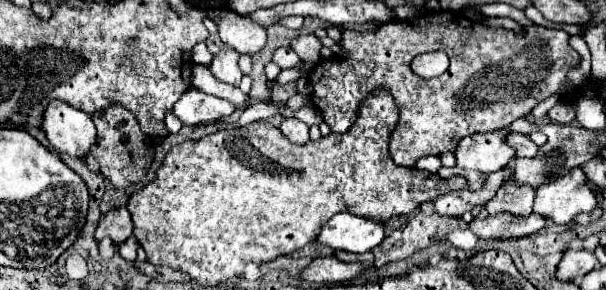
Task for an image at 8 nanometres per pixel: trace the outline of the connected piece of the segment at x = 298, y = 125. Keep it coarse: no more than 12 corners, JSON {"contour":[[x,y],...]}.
{"contour":[[294,117],[282,119],[280,131],[292,143],[308,141],[308,125]]}

